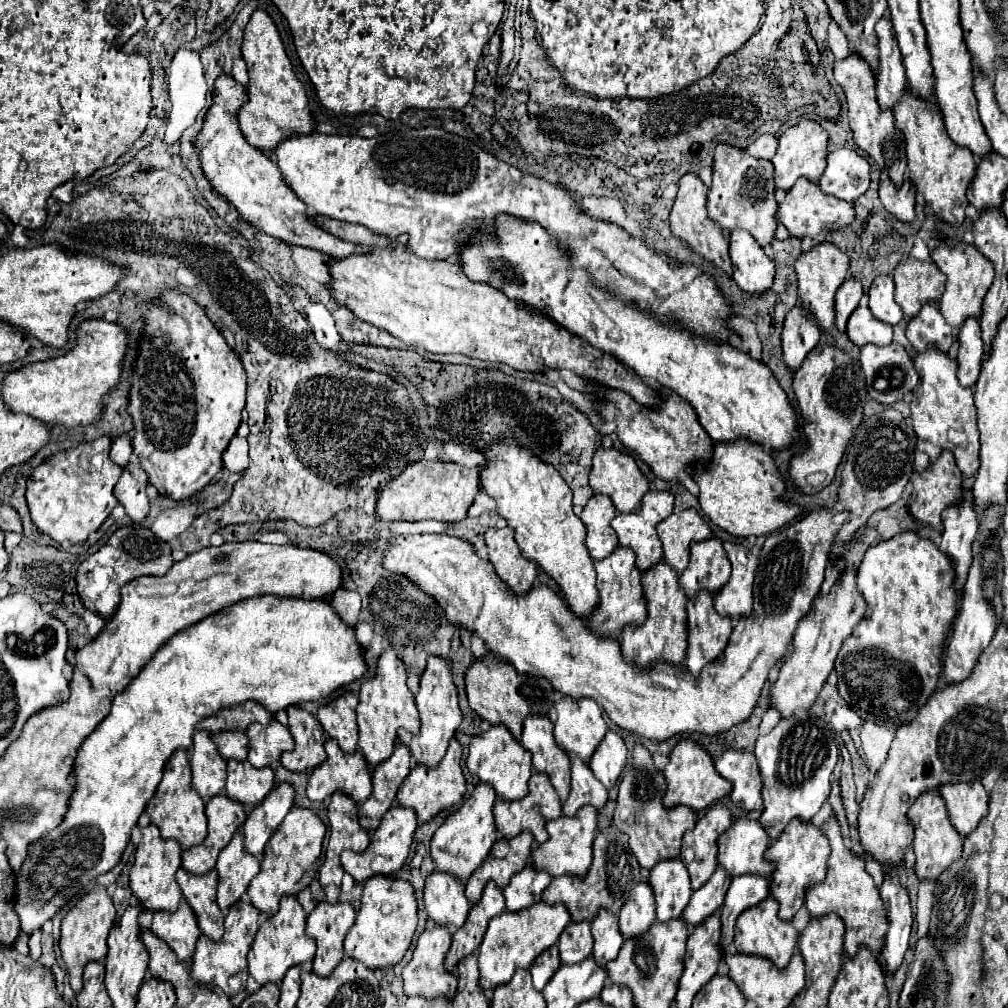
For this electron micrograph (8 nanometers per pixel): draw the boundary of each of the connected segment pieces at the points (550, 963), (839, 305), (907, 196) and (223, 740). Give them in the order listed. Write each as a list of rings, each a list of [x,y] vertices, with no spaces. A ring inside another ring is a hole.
[[[552,945],[550,949],[546,949],[544,953],[540,953],[536,957],[536,961],[530,967],[532,973],[532,983],[538,991],[544,989],[544,985],[550,981],[550,977],[556,973],[556,969],[560,967],[560,957],[558,957],[558,947]]]
[[[848,277],[840,289],[836,291],[836,303],[834,303],[834,311],[836,311],[836,327],[840,333],[846,331],[846,321],[850,317],[850,313],[858,307],[860,299],[862,299],[864,291],[862,291],[862,283],[858,279]]]
[[[906,177],[900,187],[896,187],[890,179],[882,179],[878,187],[880,201],[886,211],[890,211],[900,221],[912,221],[914,219],[914,195],[916,189],[912,181]]]
[[[220,731],[212,733],[212,739],[226,761],[228,759],[244,761],[248,757],[248,737],[244,731]]]

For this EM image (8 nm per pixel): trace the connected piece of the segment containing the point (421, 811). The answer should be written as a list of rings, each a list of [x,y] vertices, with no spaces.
[[[452,739],[450,747],[448,747],[448,753],[444,755],[444,759],[440,761],[438,767],[428,769],[428,767],[422,767],[422,765],[416,765],[396,793],[398,805],[414,809],[414,813],[418,817],[418,823],[428,823],[440,811],[460,803],[464,793],[466,793],[466,781],[464,781],[464,775],[462,775],[460,757],[462,757],[462,745],[456,739]]]

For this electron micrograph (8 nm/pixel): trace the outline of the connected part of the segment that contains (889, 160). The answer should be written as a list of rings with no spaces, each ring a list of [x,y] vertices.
[[[850,53],[846,59],[834,63],[834,77],[836,77],[838,85],[844,89],[844,95],[846,95],[848,119],[850,119],[850,127],[854,131],[854,143],[858,145],[858,149],[866,151],[876,161],[876,165],[894,183],[900,185],[902,183],[900,179],[904,179],[904,173],[906,173],[904,137],[896,129],[892,113],[886,111],[886,109],[880,109],[880,105],[876,101],[876,95],[874,95],[874,73],[872,73],[870,65],[858,53]]]

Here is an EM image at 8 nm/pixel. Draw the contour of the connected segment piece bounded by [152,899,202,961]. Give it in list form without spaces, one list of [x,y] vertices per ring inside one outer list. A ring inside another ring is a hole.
[[[184,899],[174,913],[154,911],[152,933],[170,945],[178,961],[186,961],[194,955],[194,945],[202,935],[196,925],[196,915]]]

